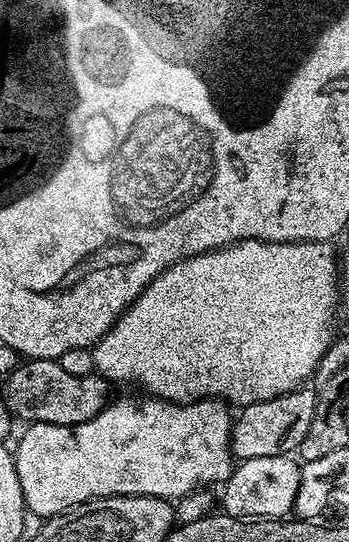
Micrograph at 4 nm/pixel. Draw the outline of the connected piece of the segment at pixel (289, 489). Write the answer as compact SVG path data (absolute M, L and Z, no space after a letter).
M292 455L276 456L275 458L247 458L240 461L234 470L223 482L221 504L224 515L234 516L237 520L276 520L285 518L293 512L295 494L299 494L299 478L301 477L301 464Z

